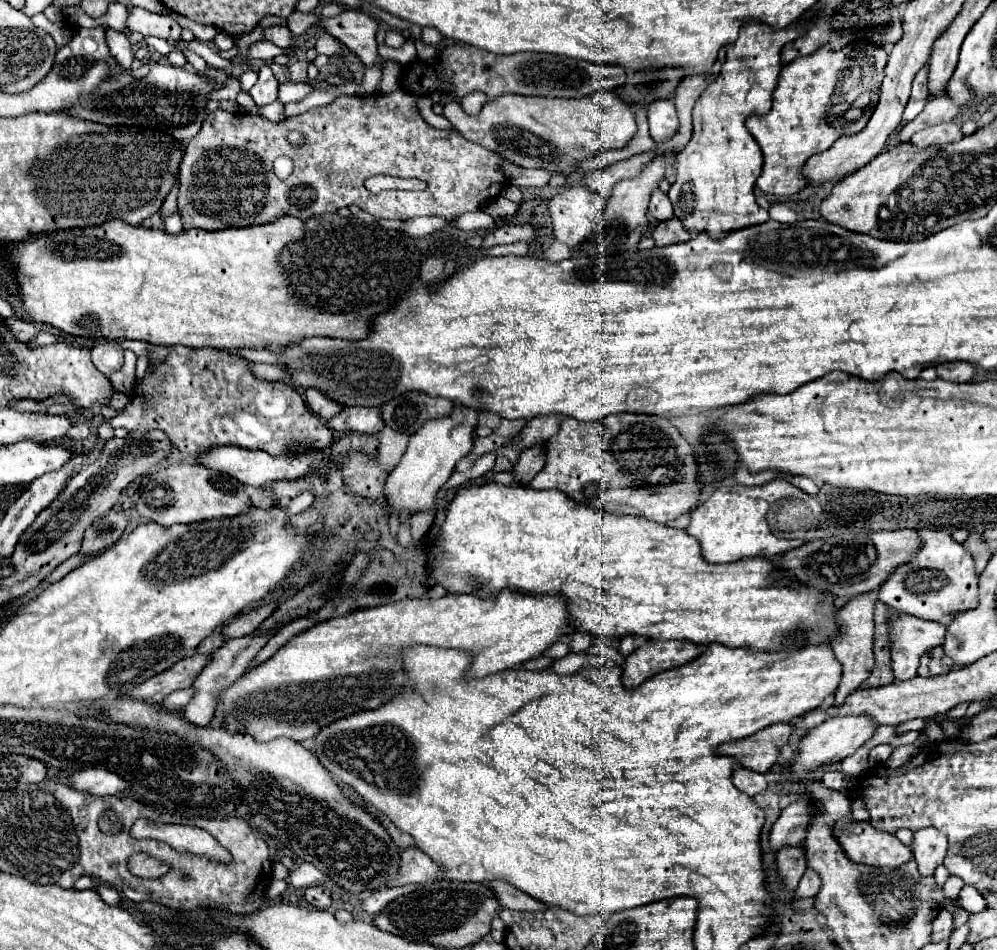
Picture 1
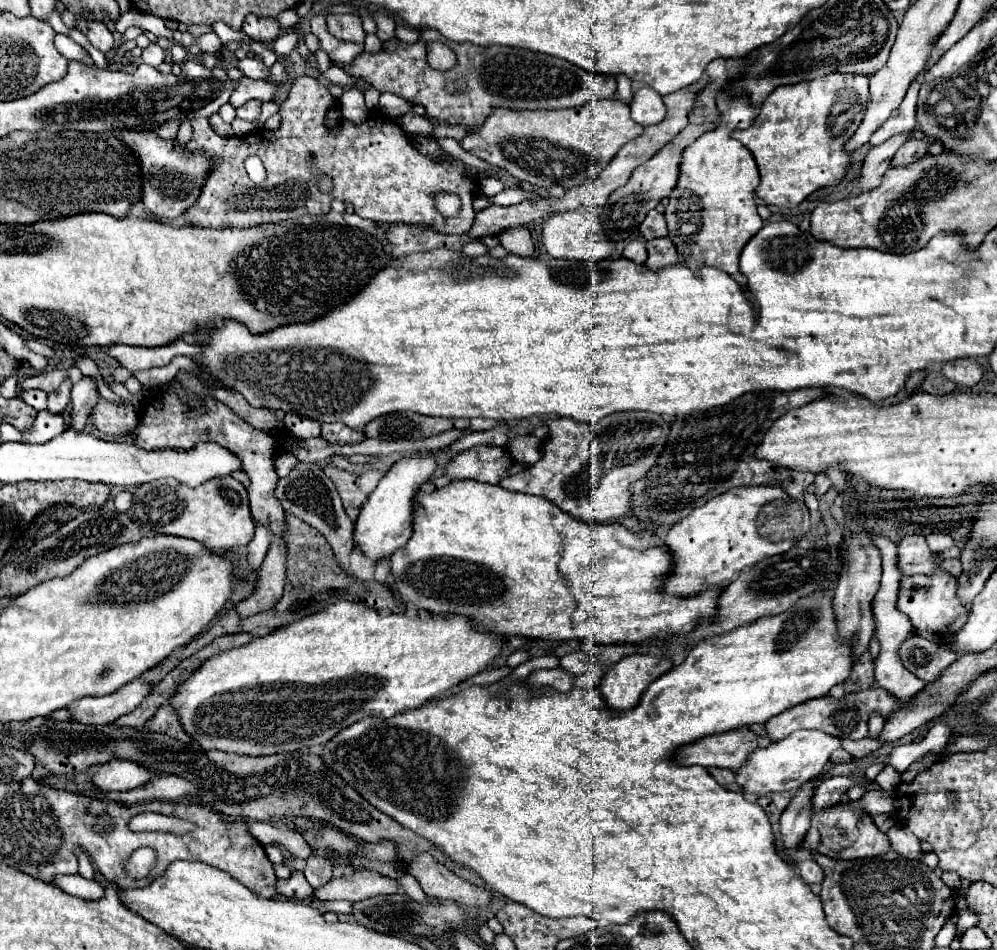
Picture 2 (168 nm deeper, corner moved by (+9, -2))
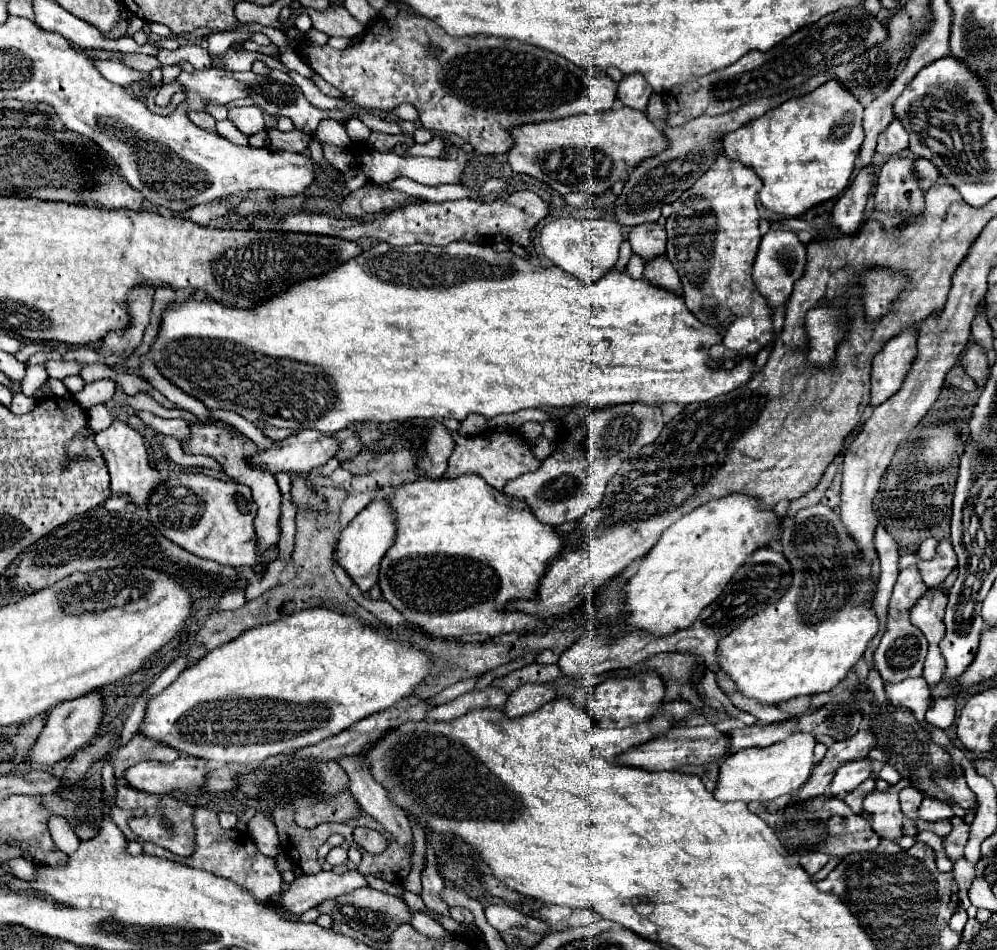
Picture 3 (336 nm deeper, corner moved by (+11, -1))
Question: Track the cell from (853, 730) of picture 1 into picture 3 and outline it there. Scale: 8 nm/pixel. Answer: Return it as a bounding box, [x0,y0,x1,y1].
[713,733,817,801]

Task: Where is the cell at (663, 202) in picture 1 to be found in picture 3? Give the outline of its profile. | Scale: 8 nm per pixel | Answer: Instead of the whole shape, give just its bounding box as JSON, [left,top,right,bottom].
[629,223,667,261]

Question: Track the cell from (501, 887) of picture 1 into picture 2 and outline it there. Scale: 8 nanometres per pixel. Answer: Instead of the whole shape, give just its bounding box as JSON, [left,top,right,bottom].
[407,852,491,906]

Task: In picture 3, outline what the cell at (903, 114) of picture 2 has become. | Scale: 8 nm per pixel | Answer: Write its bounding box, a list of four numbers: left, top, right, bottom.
[877,119,909,155]

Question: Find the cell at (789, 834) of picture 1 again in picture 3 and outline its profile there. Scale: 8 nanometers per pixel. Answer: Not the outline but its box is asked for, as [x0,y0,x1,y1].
[831,759,871,797]

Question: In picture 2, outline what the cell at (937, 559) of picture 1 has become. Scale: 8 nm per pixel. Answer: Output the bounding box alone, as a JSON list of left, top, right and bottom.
[897,568,967,644]

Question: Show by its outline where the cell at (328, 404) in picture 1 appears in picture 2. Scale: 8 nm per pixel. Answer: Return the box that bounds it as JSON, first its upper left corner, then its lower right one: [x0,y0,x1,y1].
[285,414,321,438]

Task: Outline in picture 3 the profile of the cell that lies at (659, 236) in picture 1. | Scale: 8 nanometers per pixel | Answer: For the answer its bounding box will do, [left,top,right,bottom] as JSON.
[643,255,681,293]

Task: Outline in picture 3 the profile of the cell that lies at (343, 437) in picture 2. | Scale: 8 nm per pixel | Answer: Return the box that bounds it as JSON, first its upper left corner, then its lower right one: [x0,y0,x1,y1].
[255,431,337,473]

